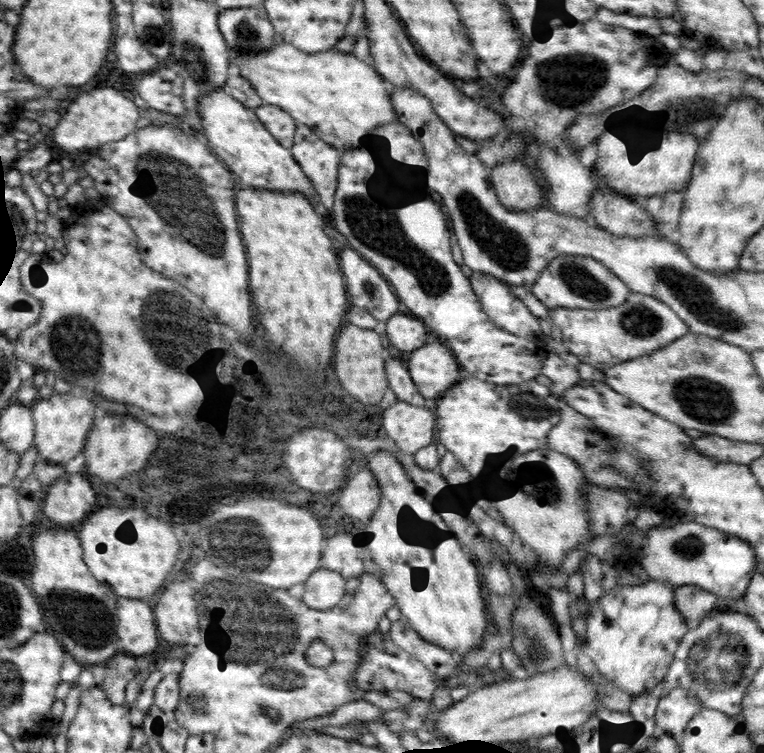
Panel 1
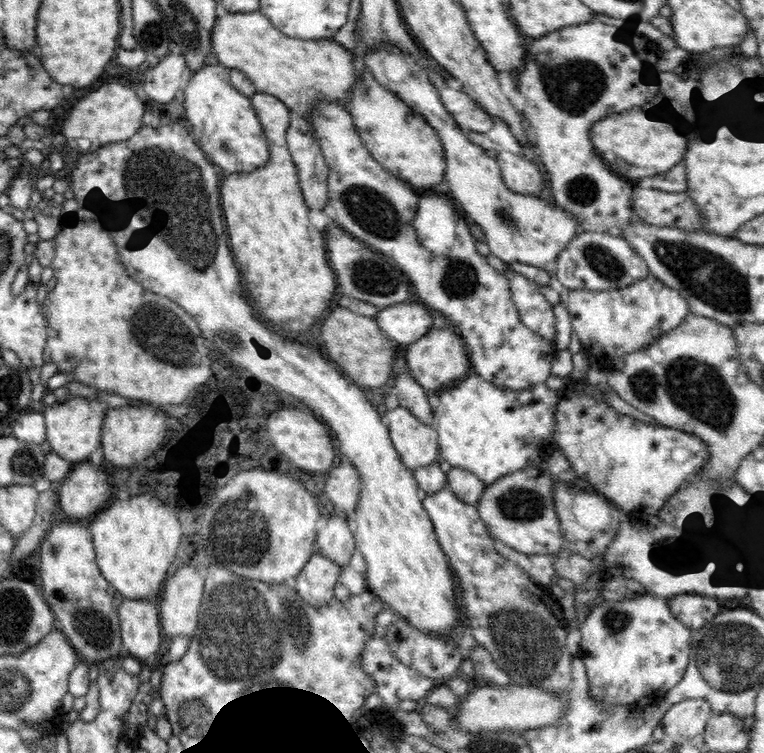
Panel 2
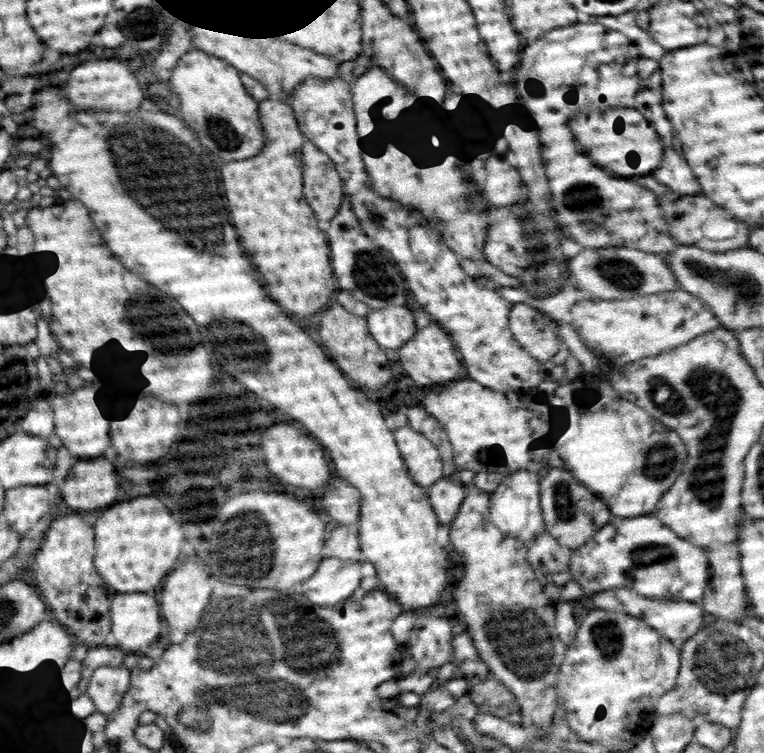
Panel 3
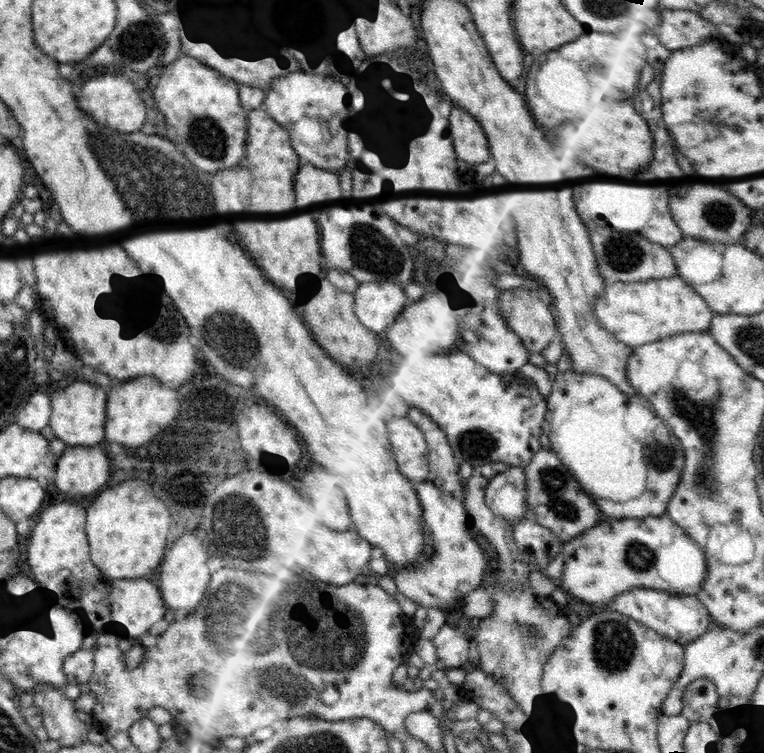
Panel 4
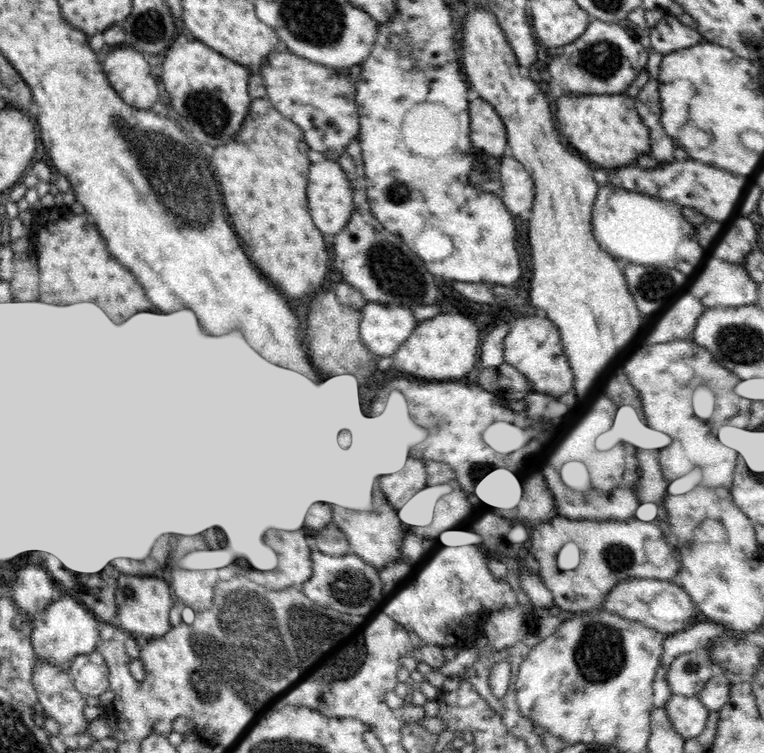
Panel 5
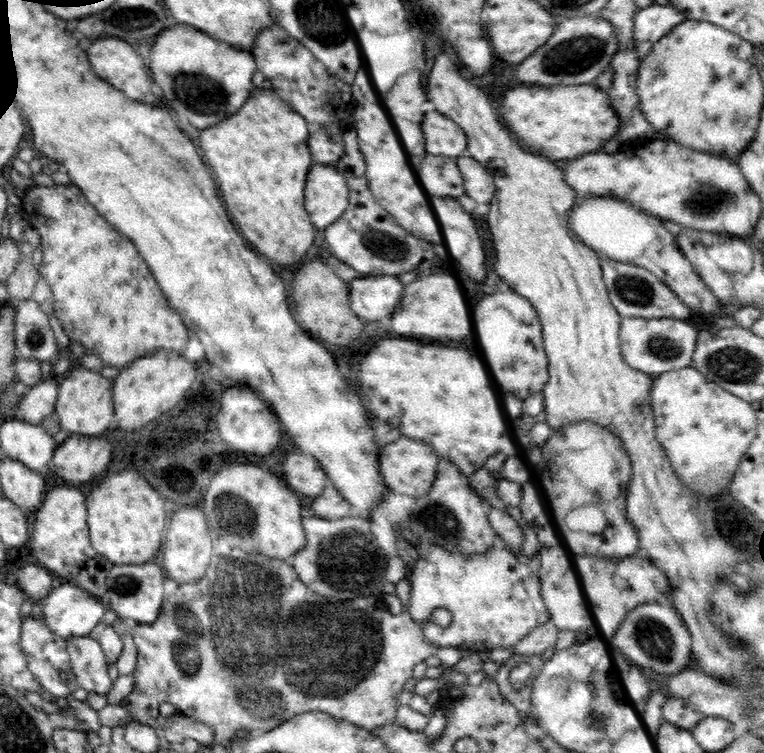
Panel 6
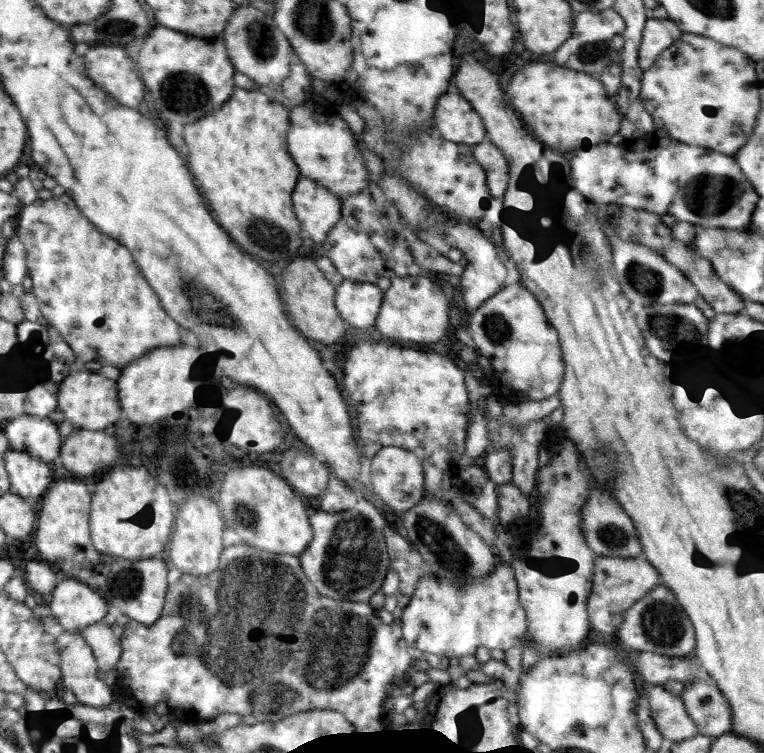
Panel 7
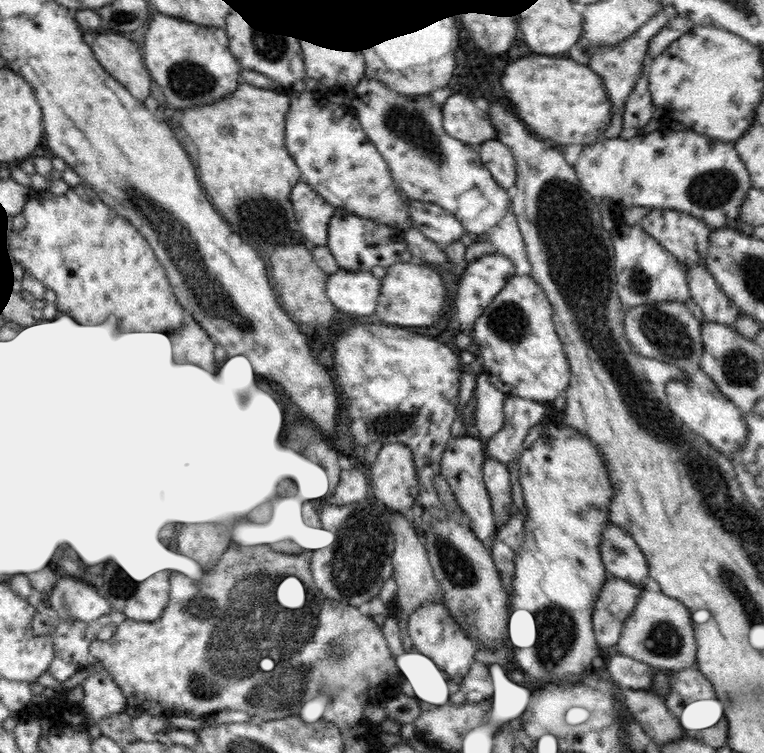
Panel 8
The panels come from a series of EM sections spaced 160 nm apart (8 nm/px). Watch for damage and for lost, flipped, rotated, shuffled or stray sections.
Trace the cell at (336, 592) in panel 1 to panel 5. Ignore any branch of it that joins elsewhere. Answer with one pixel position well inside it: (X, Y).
(345, 583)

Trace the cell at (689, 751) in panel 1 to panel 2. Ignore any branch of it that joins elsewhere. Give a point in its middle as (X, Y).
(725, 733)

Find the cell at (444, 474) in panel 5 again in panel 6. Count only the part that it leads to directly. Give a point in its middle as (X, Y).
(451, 517)

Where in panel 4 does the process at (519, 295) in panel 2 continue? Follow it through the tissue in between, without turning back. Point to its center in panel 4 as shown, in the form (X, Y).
(530, 315)

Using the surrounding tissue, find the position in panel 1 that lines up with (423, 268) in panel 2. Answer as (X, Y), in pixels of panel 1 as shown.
(411, 279)

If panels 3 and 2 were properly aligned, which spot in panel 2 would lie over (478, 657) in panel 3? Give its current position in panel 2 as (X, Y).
(485, 661)

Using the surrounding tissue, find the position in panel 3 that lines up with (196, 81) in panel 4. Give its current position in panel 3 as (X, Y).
(200, 68)

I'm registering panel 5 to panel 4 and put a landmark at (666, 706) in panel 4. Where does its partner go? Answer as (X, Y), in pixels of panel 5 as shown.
(658, 691)

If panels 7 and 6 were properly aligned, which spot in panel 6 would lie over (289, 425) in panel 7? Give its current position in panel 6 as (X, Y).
(281, 418)

